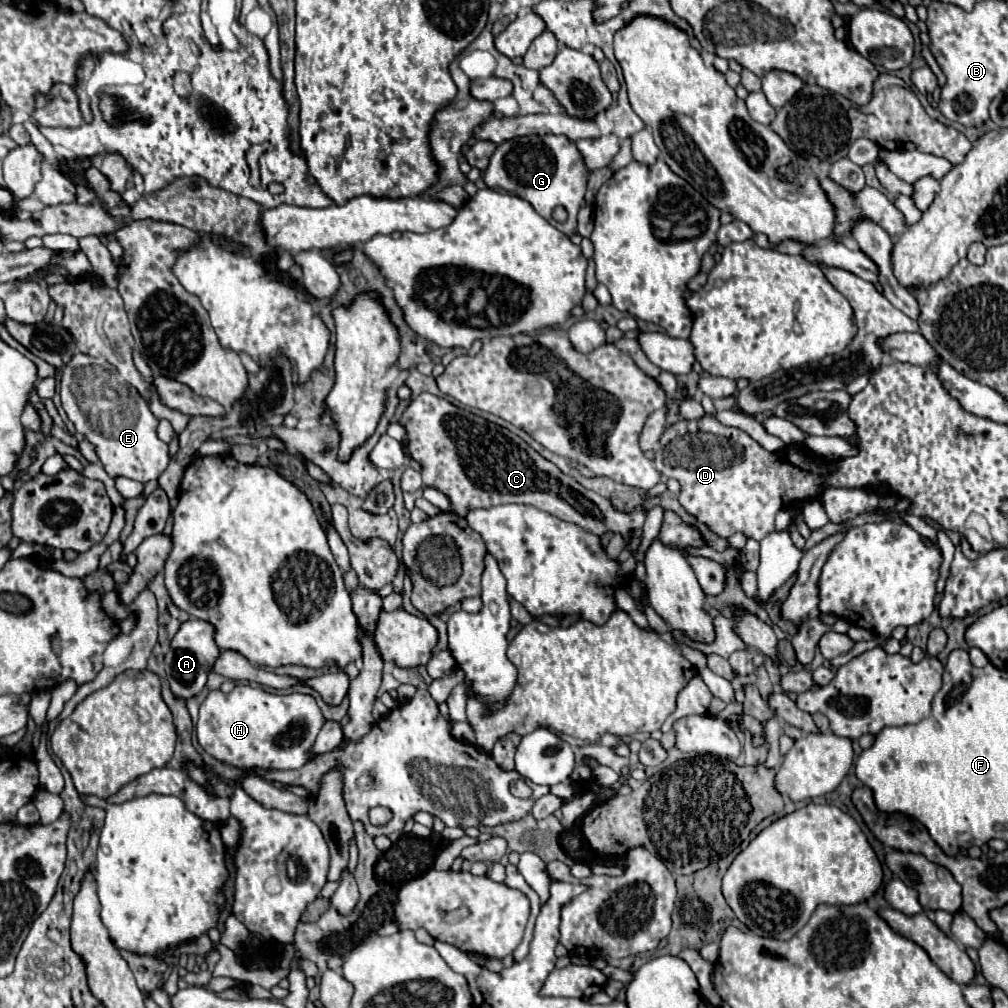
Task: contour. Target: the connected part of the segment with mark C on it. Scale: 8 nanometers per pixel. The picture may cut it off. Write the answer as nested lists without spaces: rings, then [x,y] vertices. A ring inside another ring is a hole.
[[[420,393],[410,399],[398,423],[406,429],[406,453],[422,465],[424,485],[444,491],[450,497],[452,513],[464,517],[470,507],[524,503],[574,523],[598,537],[606,531],[618,533],[626,539],[626,549],[632,555],[638,551],[644,525],[642,511],[628,515],[614,511],[608,499],[578,485],[508,429],[468,413],[432,393]]]

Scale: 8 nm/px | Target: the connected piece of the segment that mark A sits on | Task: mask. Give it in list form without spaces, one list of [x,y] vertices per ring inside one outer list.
[[[188,619],[186,623],[182,623],[180,631],[174,635],[170,649],[166,653],[166,679],[170,683],[172,695],[184,701],[200,695],[218,655],[220,651],[214,643],[214,627],[210,623],[200,619]]]

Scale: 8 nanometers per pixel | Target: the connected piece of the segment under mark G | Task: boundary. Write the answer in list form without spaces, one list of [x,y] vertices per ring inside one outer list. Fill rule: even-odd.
[[[528,135],[500,143],[490,157],[490,165],[484,171],[484,183],[490,189],[500,189],[528,201],[538,215],[542,215],[550,225],[554,225],[564,235],[572,237],[576,233],[576,215],[584,203],[586,183],[590,169],[582,159],[574,141],[564,135]],[[562,205],[568,211],[566,223],[552,219],[554,207]]]

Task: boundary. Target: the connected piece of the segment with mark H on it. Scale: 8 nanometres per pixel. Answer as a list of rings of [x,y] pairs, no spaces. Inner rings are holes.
[[[236,685],[230,693],[210,691],[200,705],[196,737],[200,747],[214,759],[242,769],[298,769],[308,761],[310,747],[324,725],[316,701],[308,695],[274,695],[260,687]]]

